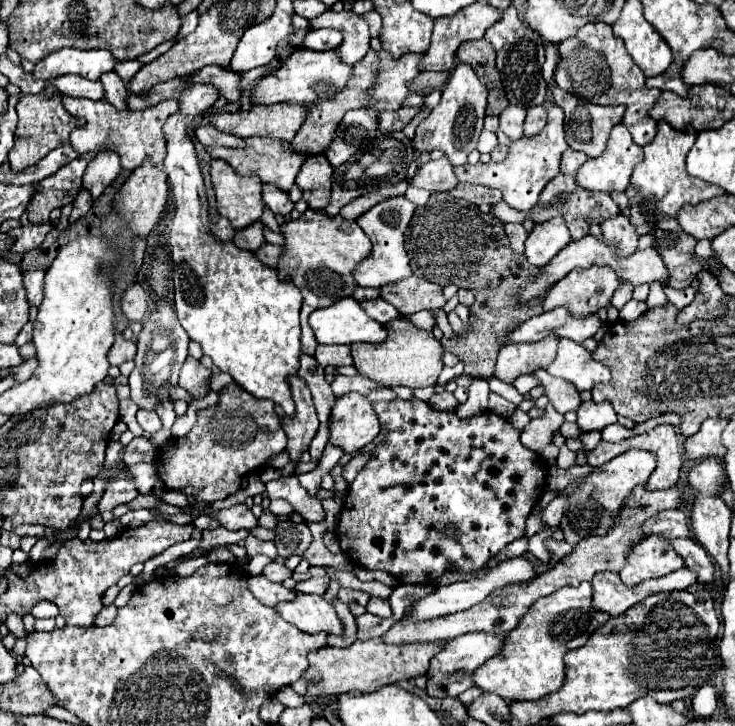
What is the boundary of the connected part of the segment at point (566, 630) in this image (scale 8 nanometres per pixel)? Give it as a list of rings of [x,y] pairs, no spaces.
[[[582,582],[580,586],[566,586],[546,598],[538,598],[530,614],[518,622],[518,626],[506,634],[506,646],[502,654],[490,658],[478,674],[474,674],[474,684],[484,692],[498,694],[504,700],[538,700],[546,694],[556,692],[566,678],[566,652],[580,648],[588,638],[610,620],[606,612],[598,612],[592,606],[592,584]]]

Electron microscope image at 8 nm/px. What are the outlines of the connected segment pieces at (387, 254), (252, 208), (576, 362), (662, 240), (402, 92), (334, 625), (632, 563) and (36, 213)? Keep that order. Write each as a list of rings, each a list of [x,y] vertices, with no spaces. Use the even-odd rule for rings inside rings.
[[[394,196],[370,208],[366,214],[362,214],[362,218],[356,220],[358,226],[364,230],[364,234],[372,242],[370,258],[366,258],[366,262],[362,262],[362,266],[358,266],[358,270],[354,272],[360,286],[382,288],[386,284],[394,284],[398,280],[412,276],[410,258],[404,250],[404,232],[414,216],[414,210],[416,210],[416,204],[412,204],[406,196]]]
[[[212,160],[210,174],[220,216],[228,218],[236,230],[260,220],[264,202],[262,182],[258,182],[258,178],[242,178],[234,174],[234,168],[222,160]]]
[[[560,338],[558,356],[546,366],[546,372],[574,384],[578,392],[592,390],[596,384],[610,380],[610,370],[594,362],[584,346],[570,342],[568,338]]]
[[[664,230],[654,232],[654,248],[666,260],[666,266],[670,272],[670,278],[662,282],[662,286],[686,288],[698,276],[702,266],[694,262],[694,252],[692,252],[694,246],[696,246],[696,240],[692,236],[664,232]]]
[[[380,50],[380,68],[378,68],[378,86],[374,86],[376,104],[372,110],[398,110],[402,102],[412,92],[410,82],[420,74],[420,60],[424,54],[404,54],[394,58],[390,52]]]
[[[298,594],[294,602],[282,602],[274,606],[284,620],[300,628],[302,632],[326,632],[326,634],[344,634],[344,624],[340,622],[332,604],[328,604],[322,596],[314,594]]]
[[[650,536],[634,548],[634,554],[618,574],[626,586],[636,586],[646,578],[666,576],[682,566],[684,560],[672,548],[670,540],[666,540],[664,536]]]
[[[82,158],[72,160],[62,166],[56,174],[38,182],[38,194],[34,194],[34,202],[28,210],[28,220],[32,224],[44,224],[50,220],[50,212],[54,208],[62,208],[78,196],[82,190],[82,176],[88,162]]]

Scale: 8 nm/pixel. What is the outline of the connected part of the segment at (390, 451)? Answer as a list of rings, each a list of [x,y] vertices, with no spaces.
[[[418,398],[394,400],[394,402],[376,402],[374,410],[378,412],[380,422],[390,428],[390,434],[386,436],[386,440],[382,444],[376,446],[374,458],[358,472],[358,476],[350,484],[350,490],[348,490],[348,494],[344,498],[342,514],[340,514],[338,526],[336,526],[338,544],[340,544],[342,552],[352,562],[358,562],[360,566],[364,566],[368,570],[384,570],[384,572],[392,574],[402,584],[434,582],[434,580],[438,580],[442,576],[442,572],[448,566],[454,566],[458,572],[464,572],[464,574],[470,574],[470,572],[476,572],[476,570],[484,568],[486,562],[492,556],[496,556],[502,548],[506,548],[510,542],[514,542],[514,540],[524,536],[526,518],[530,516],[530,512],[534,510],[536,502],[544,494],[544,482],[546,482],[548,466],[546,466],[546,462],[544,462],[544,458],[540,454],[528,450],[520,442],[520,430],[516,430],[506,418],[496,416],[490,410],[480,412],[480,414],[476,414],[472,418],[458,418],[454,412],[438,412],[438,410],[430,408],[426,402],[422,402]]]

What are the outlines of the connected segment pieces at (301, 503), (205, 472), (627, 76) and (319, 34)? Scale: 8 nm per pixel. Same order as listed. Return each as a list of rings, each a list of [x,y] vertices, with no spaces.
[[[280,476],[272,482],[266,484],[266,496],[270,500],[286,500],[294,512],[298,512],[306,522],[322,522],[324,520],[324,510],[314,510],[316,498],[308,494],[306,488],[298,484],[298,476]]]
[[[232,384],[220,392],[220,402],[214,408],[198,410],[198,424],[192,428],[192,432],[184,438],[172,438],[166,446],[162,446],[160,452],[156,452],[156,468],[160,480],[168,488],[182,488],[182,492],[189,498],[194,497],[196,505],[202,506],[216,500],[224,500],[230,494],[234,494],[240,488],[240,476],[246,476],[254,470],[260,470],[268,460],[272,460],[276,454],[286,450],[286,434],[280,426],[280,420],[274,412],[274,402],[270,400],[258,400],[252,394],[248,394],[242,386]]]
[[[590,22],[574,38],[568,38],[558,44],[560,62],[554,72],[556,84],[592,104],[610,106],[610,104],[624,104],[626,116],[624,124],[630,130],[636,144],[646,146],[652,142],[656,134],[656,120],[648,116],[650,108],[658,102],[660,90],[646,88],[644,72],[634,64],[630,54],[624,48],[624,42],[612,34],[612,26],[606,22]]]
[[[334,28],[314,30],[304,40],[304,48],[310,50],[330,50],[330,48],[338,48],[340,44],[342,44],[342,32]]]

